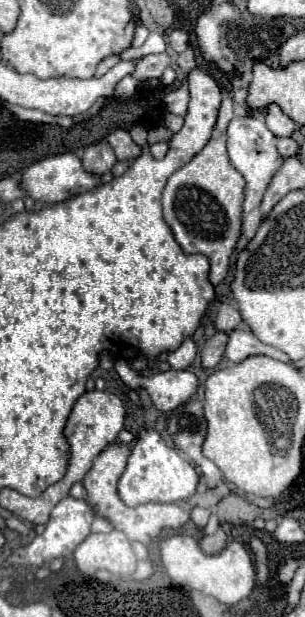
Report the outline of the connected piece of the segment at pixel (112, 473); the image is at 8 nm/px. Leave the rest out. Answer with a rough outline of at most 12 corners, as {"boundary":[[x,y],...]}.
{"boundary":[[109,444],[83,478],[93,512],[151,544],[181,528],[189,512],[179,504],[119,500],[117,482],[131,448]]}

